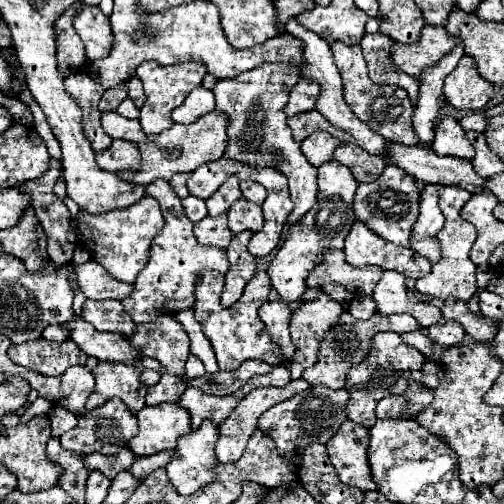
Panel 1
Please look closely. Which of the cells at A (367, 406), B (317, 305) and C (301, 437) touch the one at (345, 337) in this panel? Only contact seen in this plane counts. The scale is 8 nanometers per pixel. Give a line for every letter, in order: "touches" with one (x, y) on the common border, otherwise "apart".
A: touches (369, 352)
B: touches (319, 345)
C: touches (327, 386)

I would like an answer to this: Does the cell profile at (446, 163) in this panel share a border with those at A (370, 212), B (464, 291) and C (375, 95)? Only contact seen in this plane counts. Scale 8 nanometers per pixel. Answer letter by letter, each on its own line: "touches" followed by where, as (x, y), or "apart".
A: touches (405, 171)
B: touches (457, 186)
C: touches (403, 144)

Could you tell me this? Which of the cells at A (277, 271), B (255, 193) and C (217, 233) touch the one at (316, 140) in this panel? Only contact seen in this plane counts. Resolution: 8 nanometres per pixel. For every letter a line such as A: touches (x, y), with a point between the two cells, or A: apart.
A: touches (324, 162)
B: apart
C: apart

